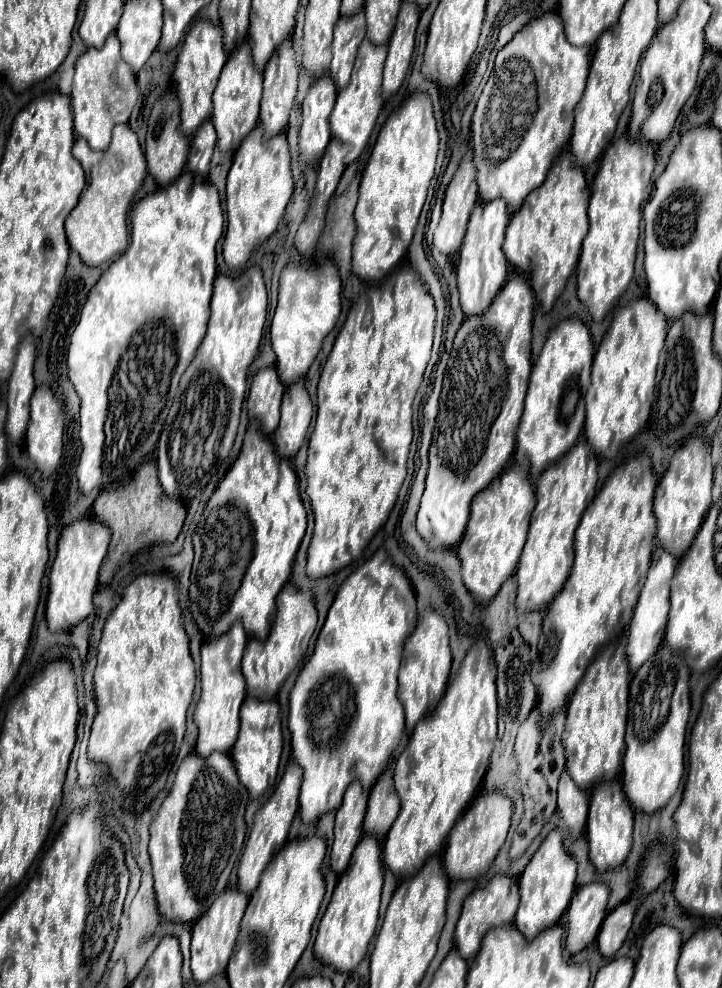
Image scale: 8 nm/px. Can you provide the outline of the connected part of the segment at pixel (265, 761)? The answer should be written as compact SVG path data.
M246 698L240 708L240 732L232 750L236 772L250 792L250 798L260 798L276 782L278 764L282 754L282 730L280 730L280 708L276 700Z

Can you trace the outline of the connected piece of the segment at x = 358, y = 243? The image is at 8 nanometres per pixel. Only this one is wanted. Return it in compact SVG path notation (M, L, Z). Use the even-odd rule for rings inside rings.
M416 92L396 108L382 126L362 174L360 196L354 212L356 236L352 248L352 270L362 280L382 280L406 254L426 200L428 184L434 176L436 154L438 132L432 102L426 94Z

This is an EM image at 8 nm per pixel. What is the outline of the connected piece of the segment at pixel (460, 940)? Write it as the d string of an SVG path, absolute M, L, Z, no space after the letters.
M498 874L498 876L494 876L484 888L474 890L474 892L464 900L462 916L460 916L458 924L456 924L454 944L456 944L458 954L460 954L464 960L474 958L474 956L478 954L478 950L480 950L480 942L482 942L484 934L486 934L490 928L512 924L514 914L516 914L516 908L518 908L518 902L520 902L518 880L508 878L508 876L500 876L500 874Z

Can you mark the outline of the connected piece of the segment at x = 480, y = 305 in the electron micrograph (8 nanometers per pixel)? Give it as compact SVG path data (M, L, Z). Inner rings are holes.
M502 198L476 204L476 208L470 216L468 232L464 236L464 244L460 248L460 260L456 266L460 304L462 304L462 310L466 316L476 316L476 314L486 312L486 308L492 304L494 296L506 282L508 260L502 252L502 242L504 242L508 220L510 220L510 214L508 214L506 202Z

